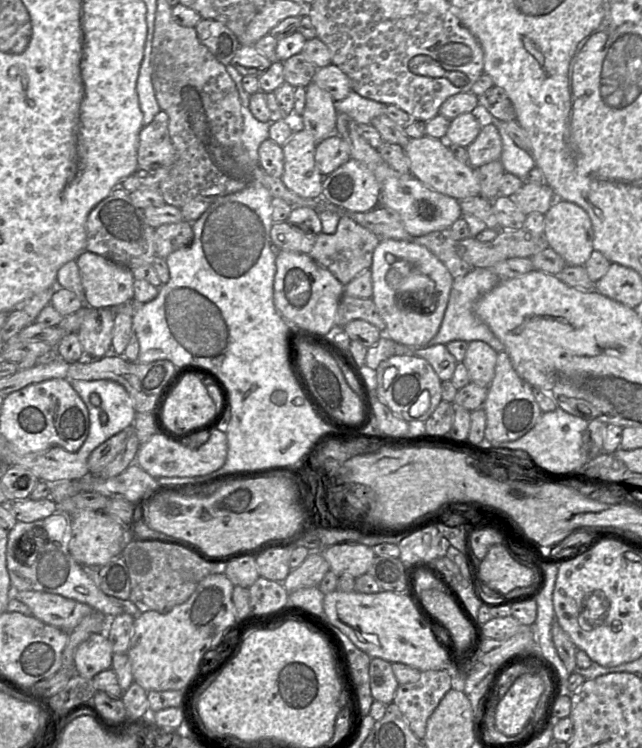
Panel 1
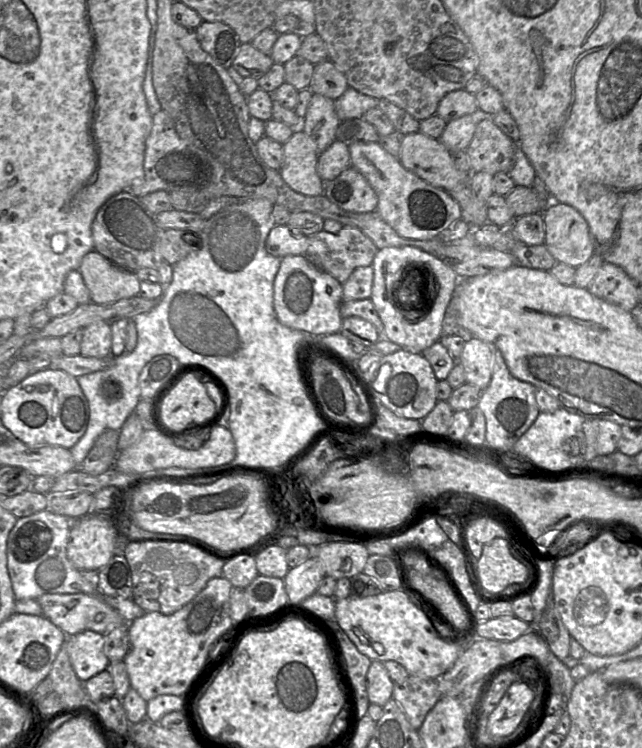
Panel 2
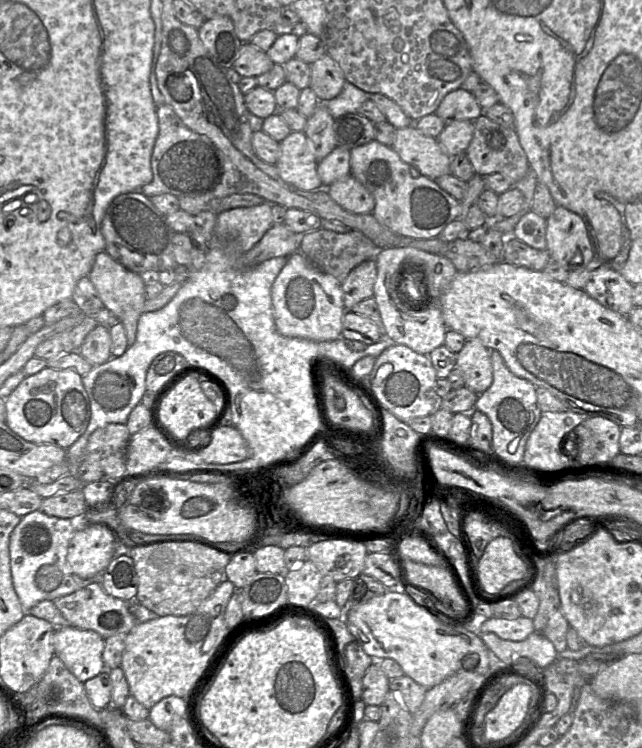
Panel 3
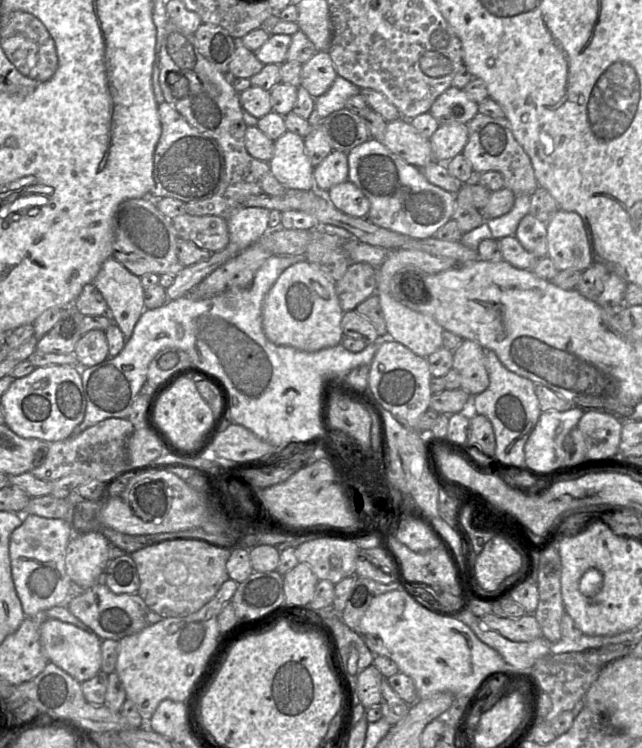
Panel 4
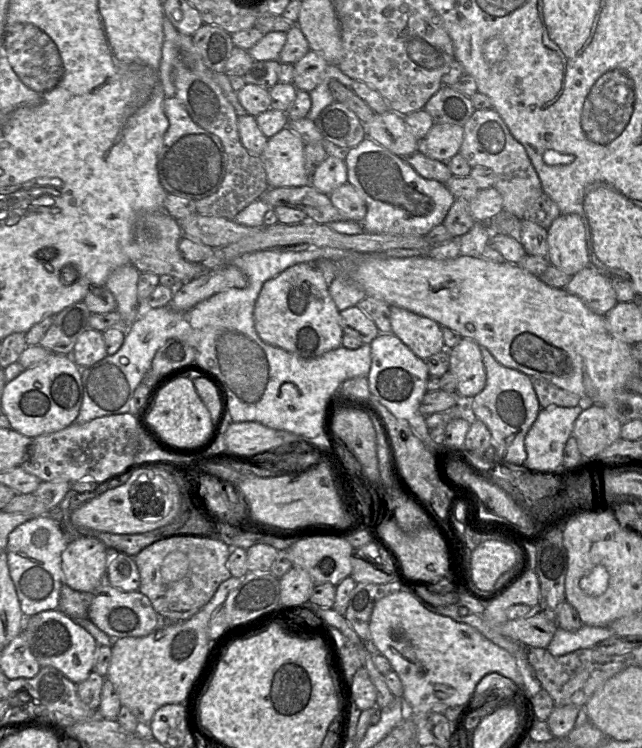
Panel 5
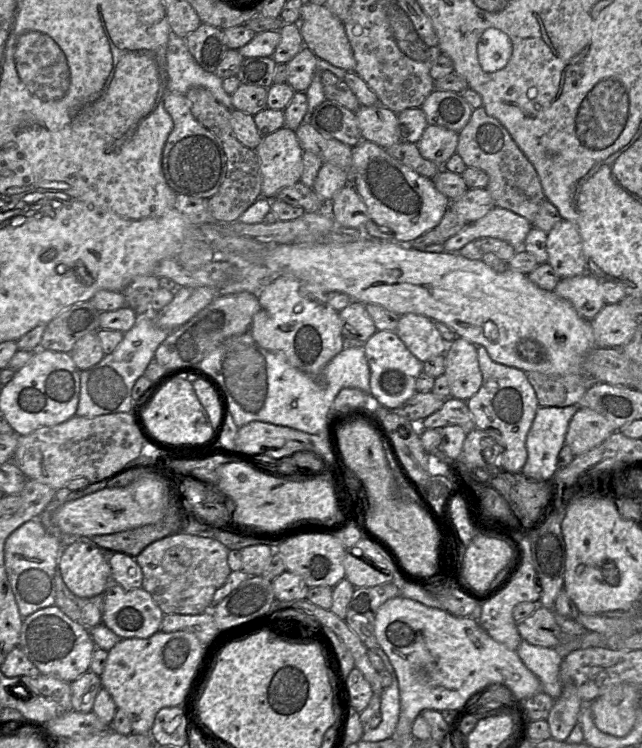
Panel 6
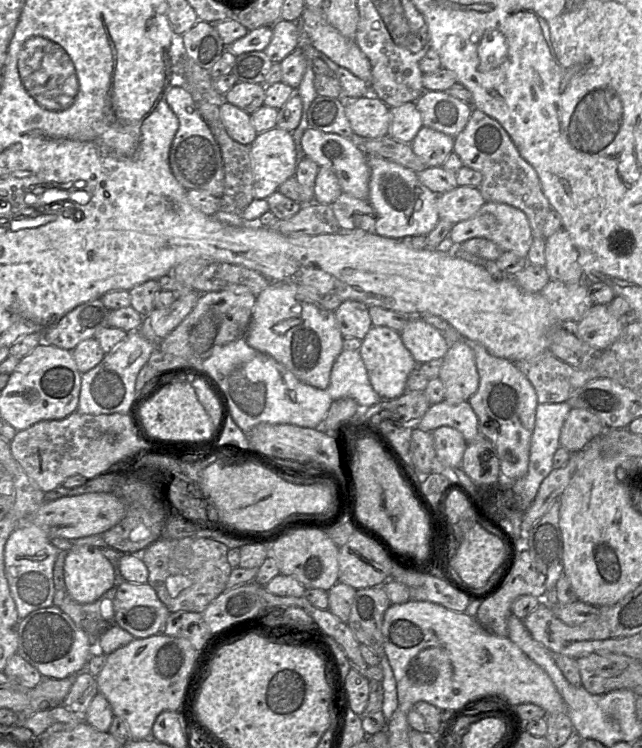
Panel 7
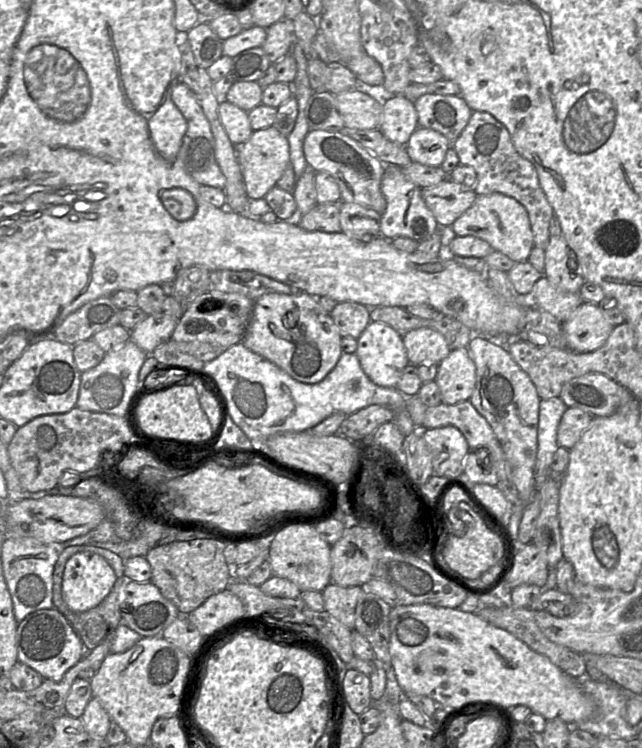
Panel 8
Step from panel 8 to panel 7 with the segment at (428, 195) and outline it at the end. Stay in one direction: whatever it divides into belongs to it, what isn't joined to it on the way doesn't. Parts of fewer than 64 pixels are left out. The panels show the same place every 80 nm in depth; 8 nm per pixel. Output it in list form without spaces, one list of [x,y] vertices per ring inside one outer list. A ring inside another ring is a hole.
[[[457,186],[449,192],[438,194],[439,218],[452,224],[465,221],[475,215],[485,202],[479,188]]]

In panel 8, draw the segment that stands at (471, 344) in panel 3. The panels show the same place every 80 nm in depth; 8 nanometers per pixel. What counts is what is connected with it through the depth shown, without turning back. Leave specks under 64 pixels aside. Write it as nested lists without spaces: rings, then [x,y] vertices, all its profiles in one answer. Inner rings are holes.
[[[467,347],[454,349],[439,363],[435,382],[444,404],[470,400],[476,386],[476,365]]]

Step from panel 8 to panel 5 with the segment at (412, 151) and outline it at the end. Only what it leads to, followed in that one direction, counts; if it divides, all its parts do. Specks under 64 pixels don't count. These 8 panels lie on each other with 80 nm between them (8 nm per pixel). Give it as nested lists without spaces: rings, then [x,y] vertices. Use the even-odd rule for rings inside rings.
[[[434,124],[424,140],[420,141],[420,151],[432,159],[447,162],[460,151],[463,137],[463,126]]]

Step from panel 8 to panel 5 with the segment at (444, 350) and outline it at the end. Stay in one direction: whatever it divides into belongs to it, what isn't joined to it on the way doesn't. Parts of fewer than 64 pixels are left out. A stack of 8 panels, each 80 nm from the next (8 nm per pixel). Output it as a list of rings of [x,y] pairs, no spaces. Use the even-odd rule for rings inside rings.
[[[397,306],[390,307],[392,333],[416,356],[426,360],[446,349],[442,327],[437,322]]]

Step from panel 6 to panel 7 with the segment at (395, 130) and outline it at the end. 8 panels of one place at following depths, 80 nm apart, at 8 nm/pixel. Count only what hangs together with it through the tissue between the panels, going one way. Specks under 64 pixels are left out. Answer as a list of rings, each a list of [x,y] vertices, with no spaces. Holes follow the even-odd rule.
[[[372,94],[345,100],[345,113],[356,139],[389,136],[390,108]]]

